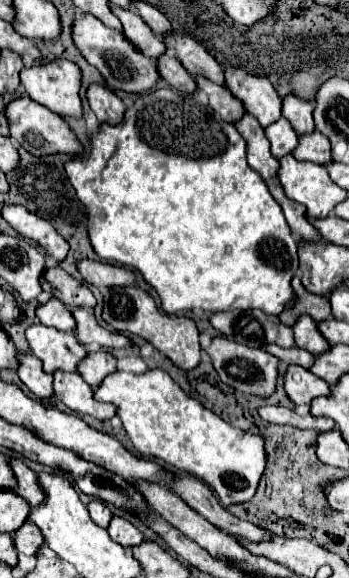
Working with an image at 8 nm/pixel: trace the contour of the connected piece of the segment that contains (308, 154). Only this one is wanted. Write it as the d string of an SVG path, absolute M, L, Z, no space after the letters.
M320 131L300 137L300 143L298 143L298 147L296 147L296 151L292 155L298 161L312 161L312 163L318 163L318 165L332 163L330 141Z

